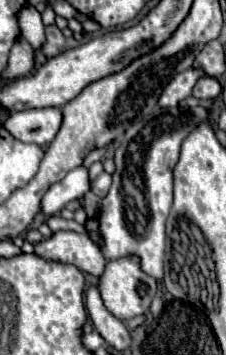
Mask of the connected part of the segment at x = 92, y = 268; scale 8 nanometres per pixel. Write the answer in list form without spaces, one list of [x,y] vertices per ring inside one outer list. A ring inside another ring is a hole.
[[[59,230],[49,240],[37,242],[35,252],[49,260],[75,264],[79,270],[93,276],[101,276],[105,268],[105,258],[101,258],[99,246],[87,234]]]

